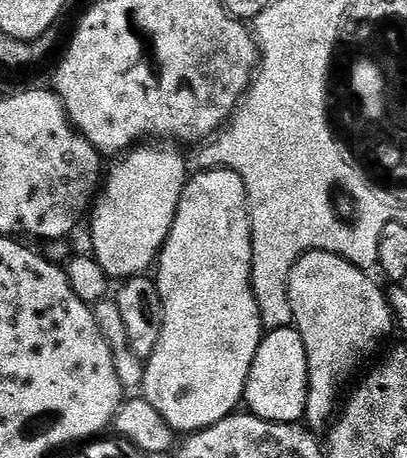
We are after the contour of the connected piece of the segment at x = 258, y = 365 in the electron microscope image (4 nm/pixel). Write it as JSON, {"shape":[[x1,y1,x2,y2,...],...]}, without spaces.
{"shape":[[294,327,267,330,260,338,260,346,250,367,244,388,243,404,247,412,274,423,295,425,304,421,308,394,308,360,306,343]]}

